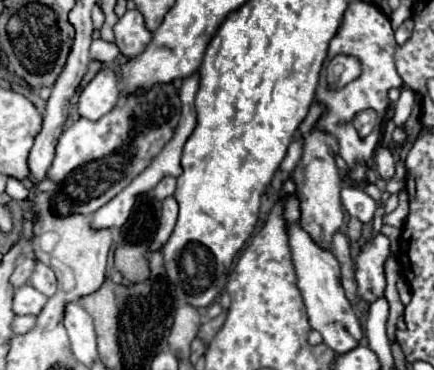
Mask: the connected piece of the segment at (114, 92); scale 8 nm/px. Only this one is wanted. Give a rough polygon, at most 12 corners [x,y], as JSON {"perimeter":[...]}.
{"perimeter":[[110,69],[82,89],[78,113],[98,121],[118,105],[118,79]]}

